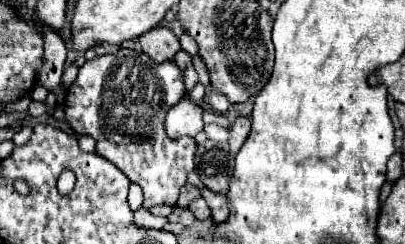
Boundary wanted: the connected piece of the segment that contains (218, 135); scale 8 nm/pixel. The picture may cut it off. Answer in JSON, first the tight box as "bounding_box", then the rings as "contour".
{"bounding_box":[204,124,230,143],"contour":[[[217,124],[205,125],[204,132],[207,134],[208,139],[217,143],[226,143],[230,136],[230,130],[228,128],[221,127]]]}

